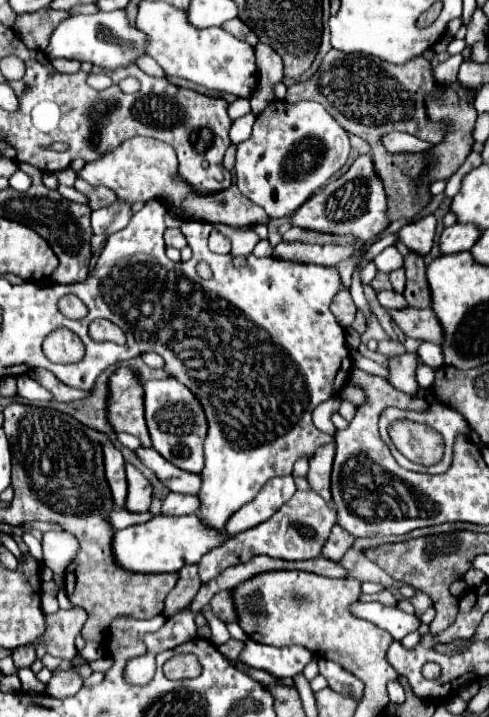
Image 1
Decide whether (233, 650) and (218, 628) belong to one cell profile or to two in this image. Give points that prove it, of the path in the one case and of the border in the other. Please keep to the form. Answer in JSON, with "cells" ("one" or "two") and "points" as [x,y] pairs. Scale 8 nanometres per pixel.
{"cells":"two","points":[[217,646],[224,645],[229,639],[232,638]]}

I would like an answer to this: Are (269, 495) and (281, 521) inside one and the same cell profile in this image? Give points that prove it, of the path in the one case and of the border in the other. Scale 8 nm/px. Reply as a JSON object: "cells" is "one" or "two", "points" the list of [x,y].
{"cells":"two","points":[[228,537],[234,537],[270,519],[291,499],[297,490]]}

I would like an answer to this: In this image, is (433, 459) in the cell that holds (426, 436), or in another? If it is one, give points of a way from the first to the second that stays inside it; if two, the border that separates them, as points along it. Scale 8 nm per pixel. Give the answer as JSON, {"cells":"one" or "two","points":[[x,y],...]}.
{"cells":"one","points":[[425,448]]}

